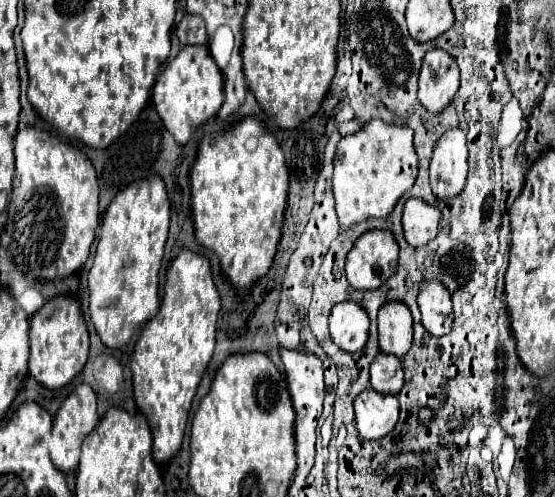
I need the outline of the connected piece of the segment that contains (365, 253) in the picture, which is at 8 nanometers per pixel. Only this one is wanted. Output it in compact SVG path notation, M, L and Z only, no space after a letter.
M374 229L362 235L346 257L348 283L356 289L378 289L396 273L398 243L388 229Z

